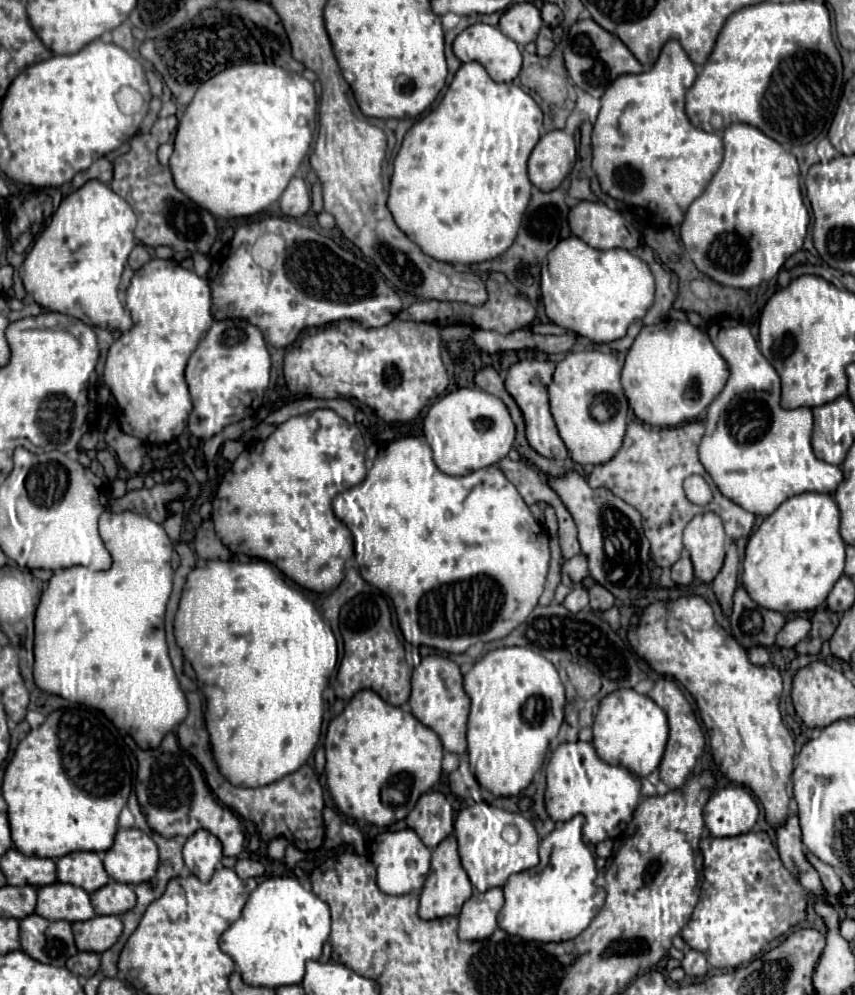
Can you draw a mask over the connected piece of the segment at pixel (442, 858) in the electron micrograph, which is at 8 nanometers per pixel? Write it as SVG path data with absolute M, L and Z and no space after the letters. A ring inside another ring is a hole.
M449 835L447 839L443 839L443 843L439 843L439 847L433 849L431 871L421 889L419 917L421 919L439 919L439 917L447 917L447 915L459 915L461 905L471 897L471 893L473 893L473 885L461 867L459 853L457 853L457 839L455 839L455 835Z

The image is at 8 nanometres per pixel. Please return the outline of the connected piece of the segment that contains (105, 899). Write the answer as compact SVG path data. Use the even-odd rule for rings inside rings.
M109 879L105 887L91 893L91 903L97 915L123 915L135 907L137 899L131 885Z

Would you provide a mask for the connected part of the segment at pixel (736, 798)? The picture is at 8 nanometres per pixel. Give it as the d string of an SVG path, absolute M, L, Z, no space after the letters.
M729 785L715 791L707 801L703 815L713 837L735 837L751 831L757 823L759 807L745 787Z

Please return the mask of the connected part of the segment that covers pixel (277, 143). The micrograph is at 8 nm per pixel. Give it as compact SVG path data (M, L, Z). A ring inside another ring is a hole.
M241 63L227 67L227 71L211 77L197 89L179 121L175 151L169 161L173 181L191 201L217 217L229 219L261 213L279 199L307 155L316 129L316 115L315 88L304 78L303 71L283 71L273 63Z

